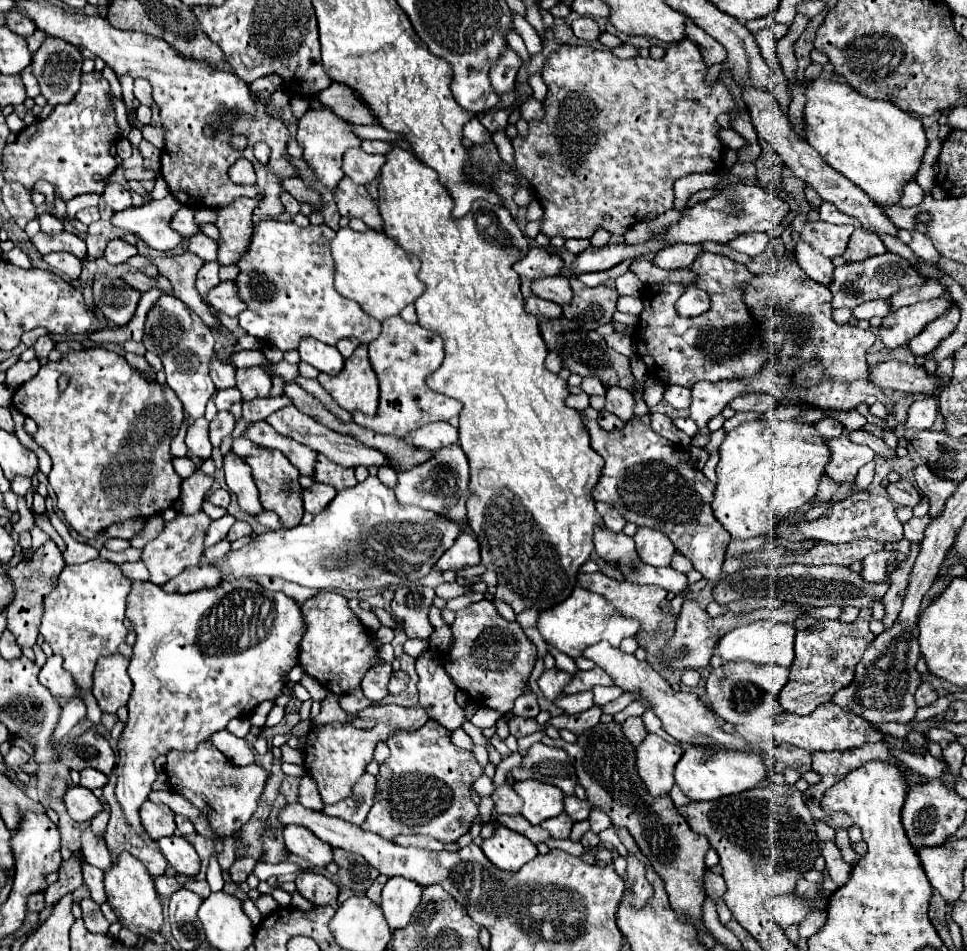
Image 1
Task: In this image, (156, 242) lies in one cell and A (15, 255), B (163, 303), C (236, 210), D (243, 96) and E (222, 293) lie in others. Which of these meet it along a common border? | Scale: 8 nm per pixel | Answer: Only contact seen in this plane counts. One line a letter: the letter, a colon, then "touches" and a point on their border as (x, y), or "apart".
A: apart
B: apart
C: apart
D: touches (176, 199)
E: apart

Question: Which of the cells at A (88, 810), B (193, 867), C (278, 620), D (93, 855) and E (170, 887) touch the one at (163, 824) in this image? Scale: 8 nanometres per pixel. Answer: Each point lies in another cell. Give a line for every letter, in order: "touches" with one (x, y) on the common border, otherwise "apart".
A: apart
B: touches (167, 835)
C: touches (139, 816)
D: apart
E: apart

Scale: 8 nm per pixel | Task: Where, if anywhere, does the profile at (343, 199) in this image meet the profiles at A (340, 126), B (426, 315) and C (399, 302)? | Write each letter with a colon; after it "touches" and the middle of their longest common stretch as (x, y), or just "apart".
A: touches (339, 182)
B: touches (380, 215)
C: touches (376, 230)

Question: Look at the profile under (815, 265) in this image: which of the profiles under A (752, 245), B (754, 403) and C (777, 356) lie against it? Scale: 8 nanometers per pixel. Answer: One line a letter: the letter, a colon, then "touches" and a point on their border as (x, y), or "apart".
A: apart
B: apart
C: touches (806, 273)

